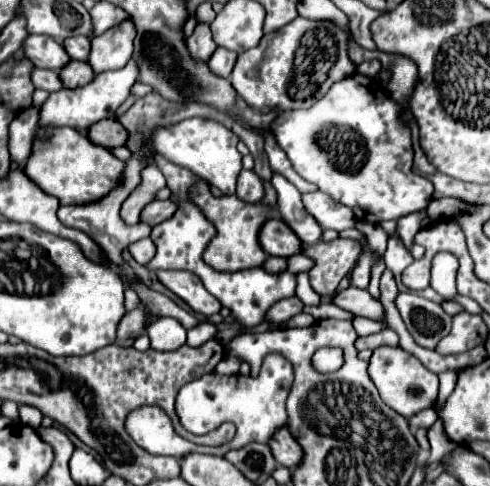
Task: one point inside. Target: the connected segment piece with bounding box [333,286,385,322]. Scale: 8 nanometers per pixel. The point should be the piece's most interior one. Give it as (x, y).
(355, 300)

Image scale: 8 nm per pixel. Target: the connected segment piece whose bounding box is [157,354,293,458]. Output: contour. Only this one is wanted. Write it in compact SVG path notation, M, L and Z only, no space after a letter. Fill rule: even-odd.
M267 356L265 364L261 368L259 376L219 376L215 372L203 374L201 378L185 384L177 396L177 414L181 424L193 432L193 434L207 434L221 426L223 422L233 422L237 426L237 436L233 442L211 448L157 448L157 454L161 452L181 452L181 458L187 454L213 454L213 456L225 456L229 450L239 450L251 442L269 442L273 434L287 424L287 412L283 398L287 398L289 388L293 384L293 368L283 356Z

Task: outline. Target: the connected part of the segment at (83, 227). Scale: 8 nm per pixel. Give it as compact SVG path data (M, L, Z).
M129 136L127 148L133 152L133 158L127 162L127 168L125 168L125 172L123 172L121 184L119 184L109 196L105 196L105 200L99 200L97 204L83 204L83 206L61 206L59 212L57 212L57 216L59 216L59 220L61 220L65 226L77 228L77 230L85 232L87 236L91 236L91 238L103 248L103 252L109 256L109 260L111 260L115 266L121 268L125 280L127 280L129 284L137 284L139 278L135 276L132 268L123 260L122 252L129 244L133 244L133 242L137 242L137 240L141 240L141 238L147 238L153 228L151 228L149 224L143 224L143 222L141 222L141 224L135 224L135 226L127 226L127 224L121 220L119 211L124 200L131 194L131 190L139 184L139 180L141 180L139 172L143 170L143 158L145 158L145 156L151 156L151 152L147 150L147 146L145 146L141 140L137 140L137 138L133 138L133 136Z

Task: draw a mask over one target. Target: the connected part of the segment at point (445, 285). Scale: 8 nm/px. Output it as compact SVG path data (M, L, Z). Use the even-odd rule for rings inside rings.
M453 254L437 256L433 260L431 268L431 286L435 292L439 292L445 300L453 300L457 296L455 286L455 274L457 274L457 258Z

